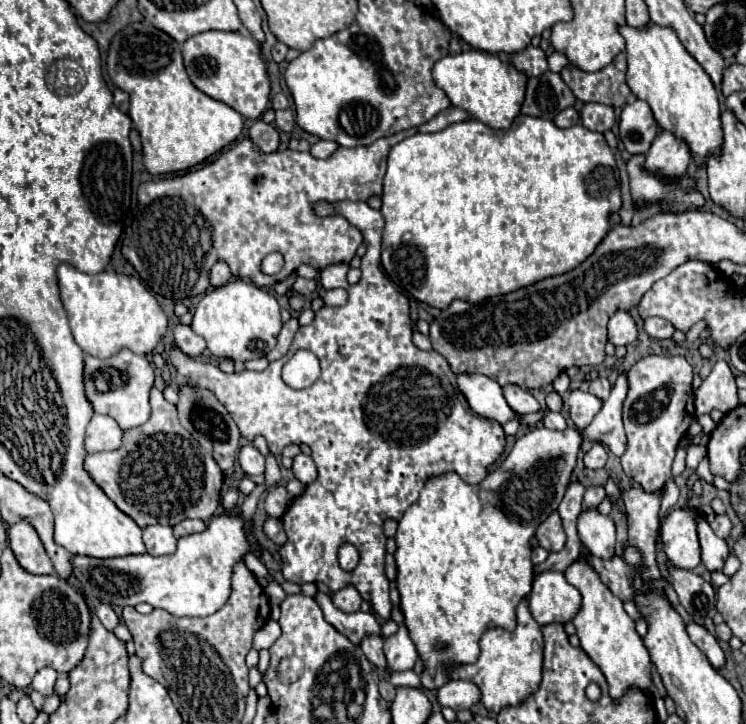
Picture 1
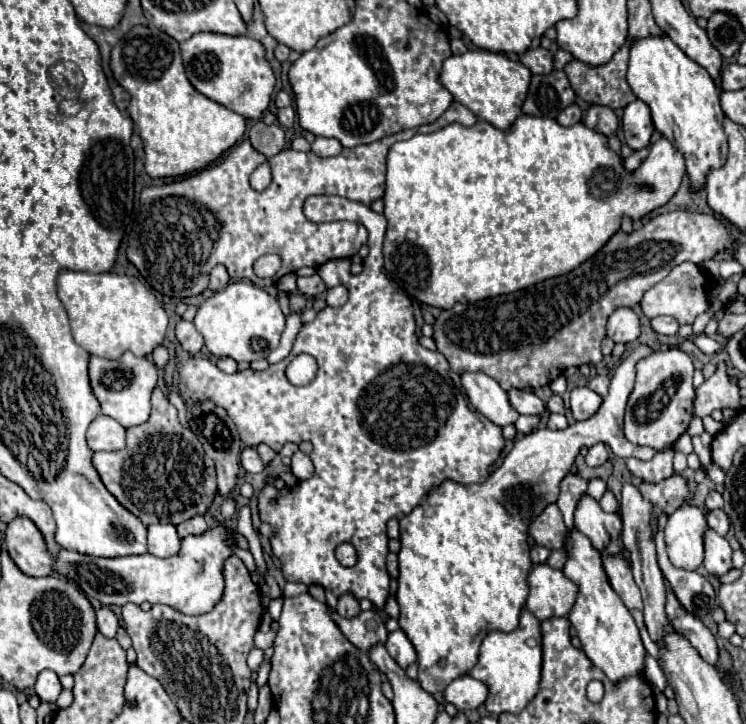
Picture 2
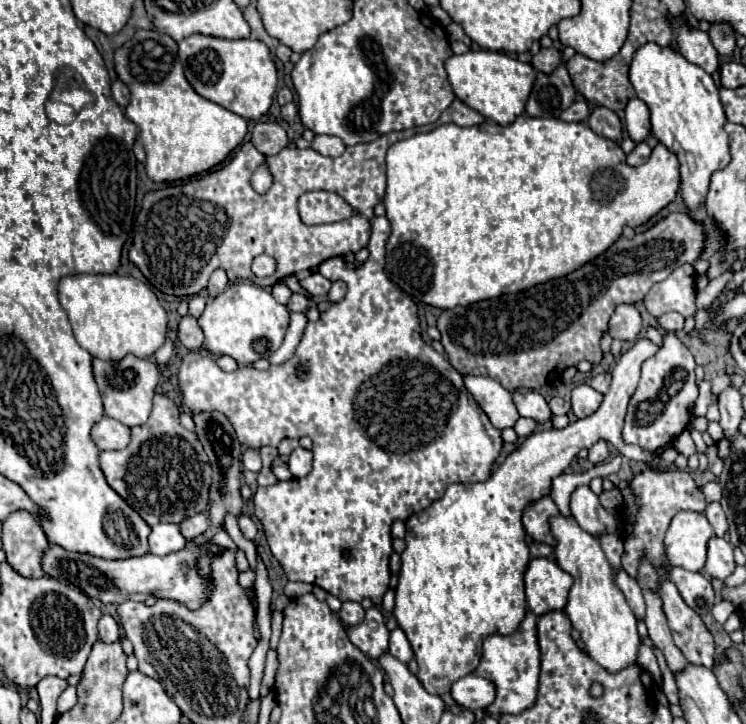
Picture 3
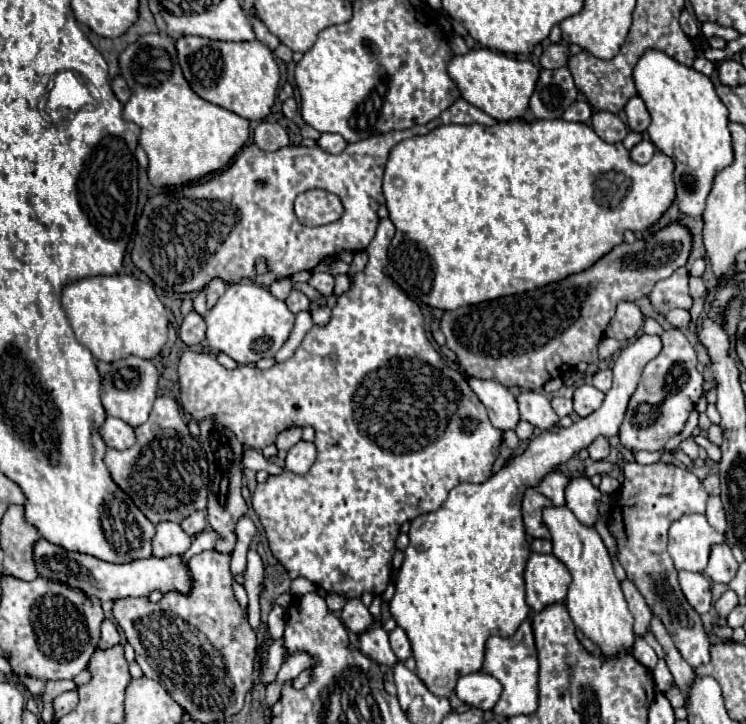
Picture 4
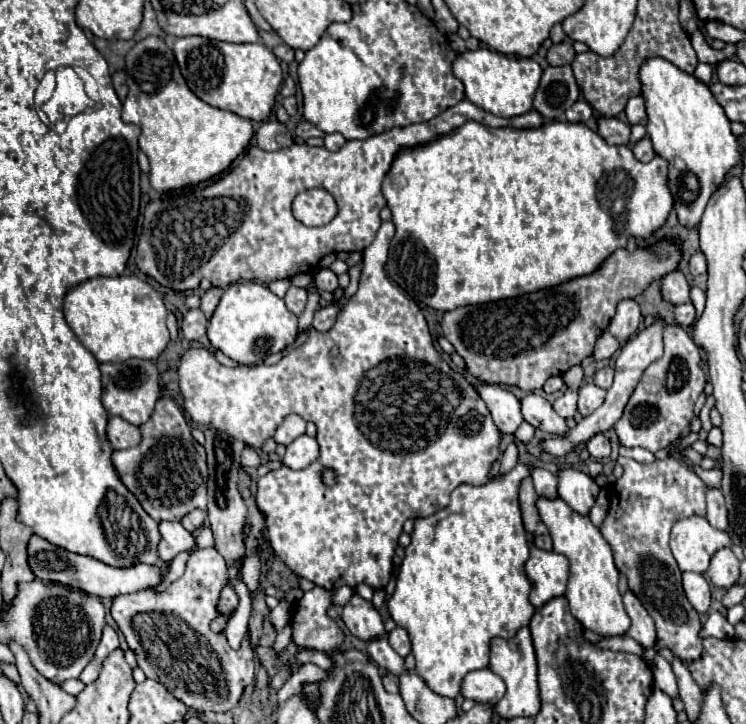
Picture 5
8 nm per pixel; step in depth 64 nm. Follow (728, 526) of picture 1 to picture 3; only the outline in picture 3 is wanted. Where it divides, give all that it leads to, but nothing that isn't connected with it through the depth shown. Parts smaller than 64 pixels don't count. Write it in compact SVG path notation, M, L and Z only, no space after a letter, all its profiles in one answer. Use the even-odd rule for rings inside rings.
M718 502L708 504L708 508L706 508L706 518L708 518L710 526L714 528L716 536L724 536L724 534L726 534L726 530L728 530L728 522L726 522L724 510L720 508L720 504L718 504Z

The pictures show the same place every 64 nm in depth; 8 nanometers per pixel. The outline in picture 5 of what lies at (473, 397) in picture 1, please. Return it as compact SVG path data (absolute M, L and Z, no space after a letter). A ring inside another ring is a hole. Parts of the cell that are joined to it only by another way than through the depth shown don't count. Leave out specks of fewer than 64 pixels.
M476 384L474 388L486 402L498 430L502 434L514 434L524 420L520 412L520 400L510 390L496 384Z

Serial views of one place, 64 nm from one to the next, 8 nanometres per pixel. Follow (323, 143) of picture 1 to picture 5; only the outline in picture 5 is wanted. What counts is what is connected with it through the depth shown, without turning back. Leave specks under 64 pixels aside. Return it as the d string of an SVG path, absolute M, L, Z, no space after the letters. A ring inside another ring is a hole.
M326 134L324 136L324 148L328 148L330 152L336 152L336 150L340 150L342 146L344 146L344 136L340 136L340 134Z

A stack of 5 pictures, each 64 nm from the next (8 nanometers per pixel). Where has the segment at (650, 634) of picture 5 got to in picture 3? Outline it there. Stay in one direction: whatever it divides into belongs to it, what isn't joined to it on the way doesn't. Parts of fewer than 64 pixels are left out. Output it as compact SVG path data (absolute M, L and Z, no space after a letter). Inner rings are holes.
M624 568L614 572L614 582L622 590L622 594L624 594L628 606L632 608L632 612L636 614L636 618L644 618L646 606L644 606L644 598L642 598L642 590L640 590L638 582L632 576L628 576Z

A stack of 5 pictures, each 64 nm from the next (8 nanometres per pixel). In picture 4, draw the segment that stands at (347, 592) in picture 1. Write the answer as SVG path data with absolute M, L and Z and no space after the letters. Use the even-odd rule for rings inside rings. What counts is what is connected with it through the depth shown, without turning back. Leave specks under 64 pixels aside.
M348 600L340 612L340 618L344 626L348 626L348 630L352 630L354 634L360 634L364 628L372 626L372 616L362 600Z

